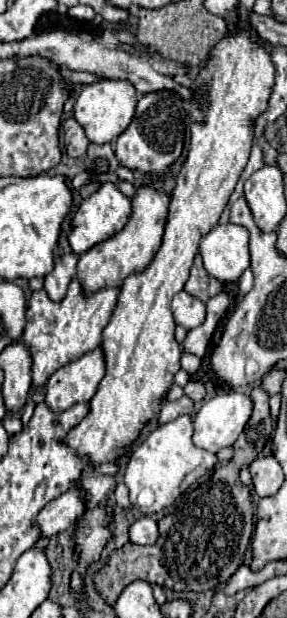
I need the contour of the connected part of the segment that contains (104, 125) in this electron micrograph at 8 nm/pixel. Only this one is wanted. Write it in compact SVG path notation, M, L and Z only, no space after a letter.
M103 79L99 83L83 87L83 91L79 93L79 99L75 103L73 115L85 129L87 139L91 143L103 145L103 143L117 139L127 129L127 125L131 123L131 119L135 115L135 105L137 105L137 91L133 89L133 85L129 85L129 81Z

